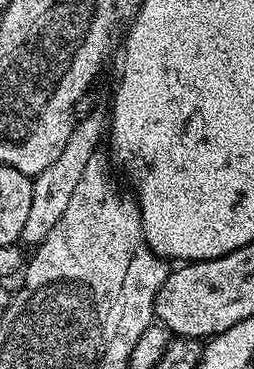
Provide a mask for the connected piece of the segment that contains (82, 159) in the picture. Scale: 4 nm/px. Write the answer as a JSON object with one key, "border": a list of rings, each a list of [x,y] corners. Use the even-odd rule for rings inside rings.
{"border":[[[93,110],[86,118],[76,119],[71,137],[63,147],[63,153],[51,164],[51,168],[43,168],[33,178],[31,188],[31,208],[27,215],[27,224],[23,224],[23,232],[20,236],[22,243],[26,242],[29,248],[36,248],[40,242],[59,224],[59,216],[63,216],[67,204],[71,201],[71,195],[75,193],[75,188],[87,168],[87,160],[91,160],[93,154],[98,153],[100,142],[103,142],[103,135],[107,130],[107,114],[101,110]]]}

